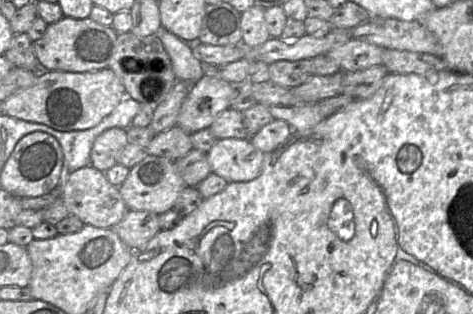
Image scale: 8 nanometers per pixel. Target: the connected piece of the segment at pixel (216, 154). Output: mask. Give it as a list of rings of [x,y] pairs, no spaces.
[[[249,138],[220,139],[207,152],[211,172],[228,183],[257,178],[262,171],[263,156]]]

